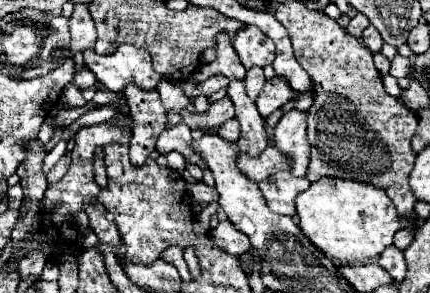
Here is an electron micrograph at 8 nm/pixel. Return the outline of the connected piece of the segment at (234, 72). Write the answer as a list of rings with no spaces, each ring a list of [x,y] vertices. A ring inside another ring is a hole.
[[[223,30],[217,34],[217,44],[215,44],[215,52],[217,52],[217,58],[209,64],[203,64],[203,66],[197,66],[197,70],[193,72],[191,76],[191,82],[199,84],[199,82],[205,82],[207,78],[215,76],[215,74],[223,74],[227,76],[229,80],[231,78],[245,78],[245,68],[231,44],[231,38],[229,34]]]

